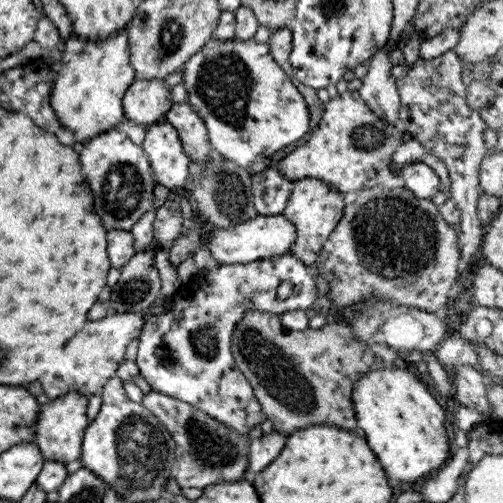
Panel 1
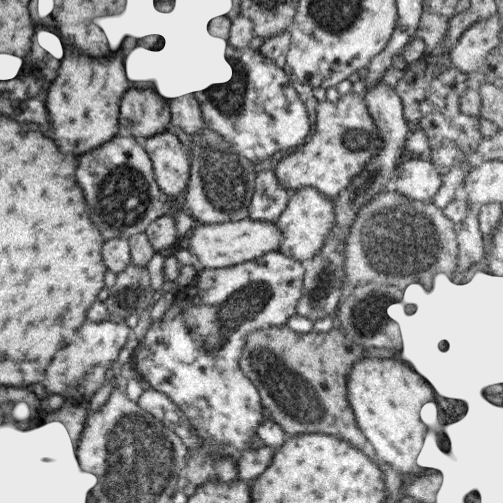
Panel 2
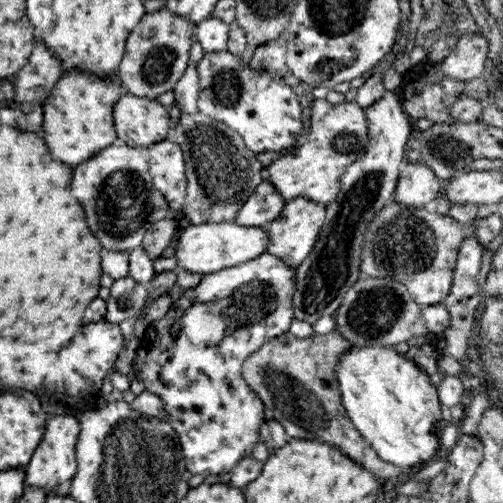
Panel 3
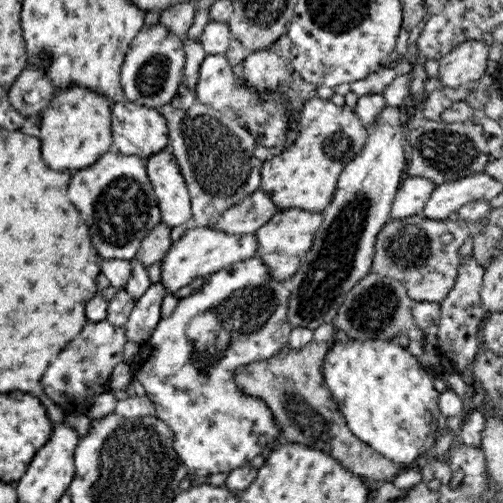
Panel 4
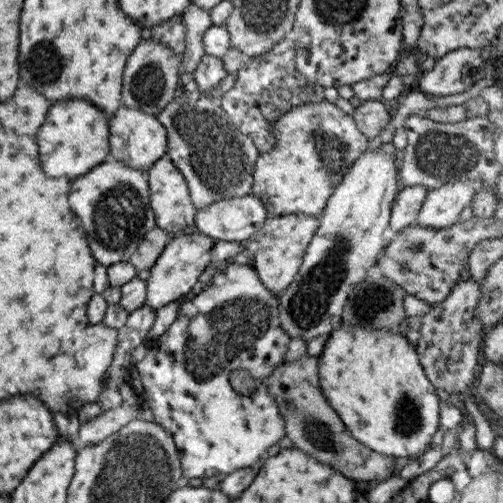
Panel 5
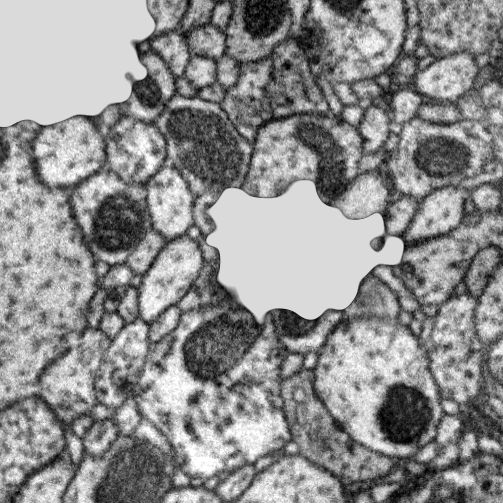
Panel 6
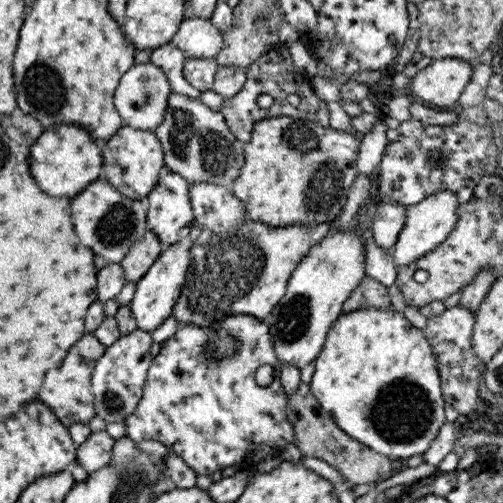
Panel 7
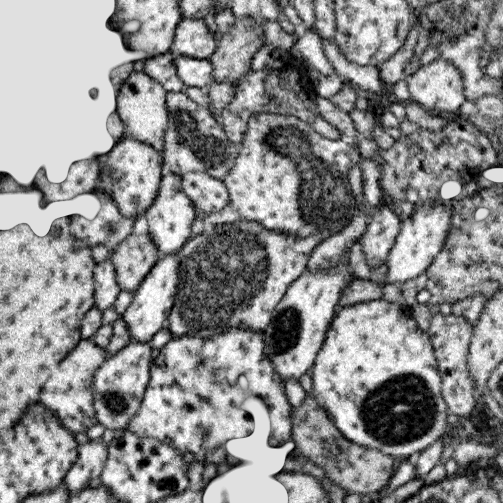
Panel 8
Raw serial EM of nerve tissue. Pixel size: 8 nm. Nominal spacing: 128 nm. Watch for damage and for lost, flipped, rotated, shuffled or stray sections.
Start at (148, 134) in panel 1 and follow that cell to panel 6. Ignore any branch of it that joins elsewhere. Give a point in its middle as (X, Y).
(169, 203)

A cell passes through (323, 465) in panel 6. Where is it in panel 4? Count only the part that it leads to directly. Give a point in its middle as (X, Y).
(291, 383)

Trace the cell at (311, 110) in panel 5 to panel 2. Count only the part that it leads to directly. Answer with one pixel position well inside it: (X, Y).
(344, 140)

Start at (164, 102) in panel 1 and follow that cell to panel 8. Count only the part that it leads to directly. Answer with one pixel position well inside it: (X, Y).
(132, 175)

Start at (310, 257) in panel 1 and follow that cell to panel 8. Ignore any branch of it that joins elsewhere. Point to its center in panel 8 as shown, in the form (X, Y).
(232, 275)

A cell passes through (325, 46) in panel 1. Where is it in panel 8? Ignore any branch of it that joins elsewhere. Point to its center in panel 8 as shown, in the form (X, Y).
(372, 20)

